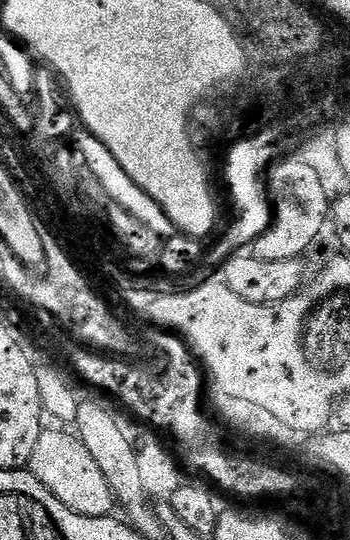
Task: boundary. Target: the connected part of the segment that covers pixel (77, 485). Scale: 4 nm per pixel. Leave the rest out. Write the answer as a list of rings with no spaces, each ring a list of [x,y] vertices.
[[[49,427],[42,430],[39,442],[35,445],[35,454],[31,454],[27,468],[36,480],[51,490],[51,494],[55,494],[55,498],[59,498],[59,502],[75,510],[75,514],[107,516],[114,511],[115,497],[111,486],[87,446],[72,431],[60,432],[57,428]]]

